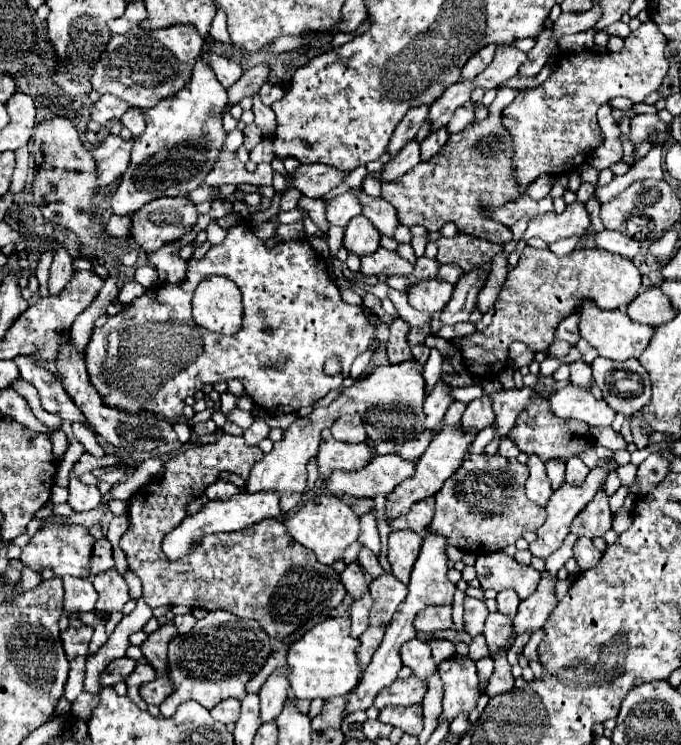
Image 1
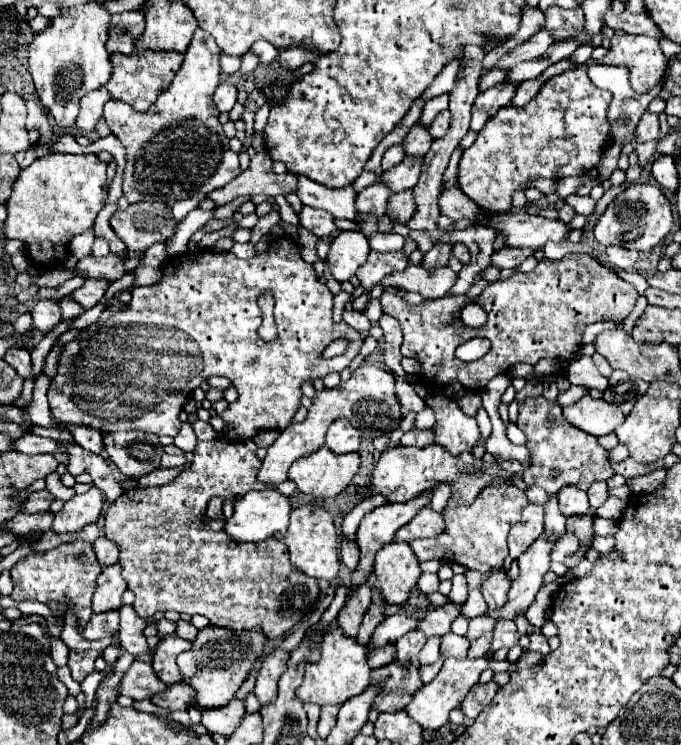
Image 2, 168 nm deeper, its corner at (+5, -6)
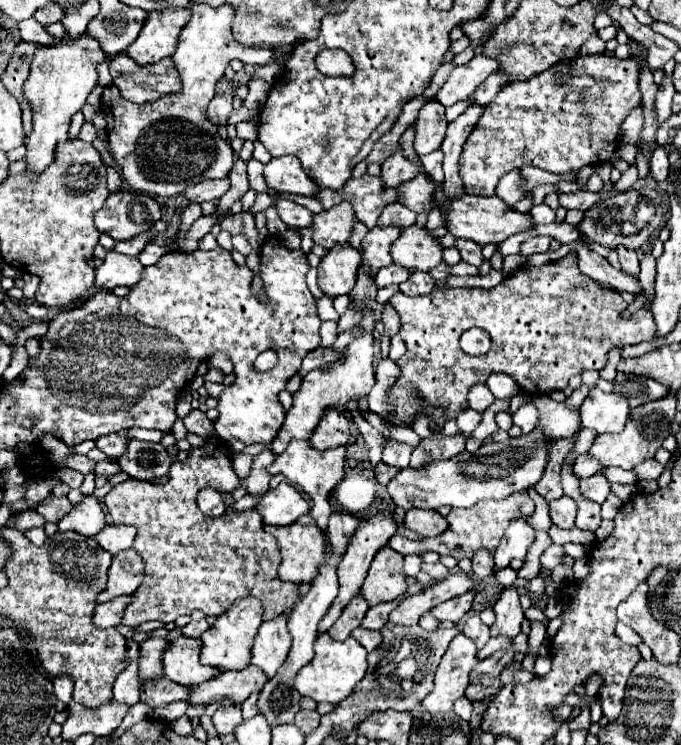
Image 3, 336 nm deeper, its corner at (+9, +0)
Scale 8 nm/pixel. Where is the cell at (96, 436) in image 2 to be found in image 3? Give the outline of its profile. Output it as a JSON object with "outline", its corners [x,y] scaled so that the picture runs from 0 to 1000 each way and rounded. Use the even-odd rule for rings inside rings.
{"outline":[[[164,581],[164,584],[144,587],[138,595],[141,595],[141,600],[144,600],[147,605],[153,605],[156,611],[162,611],[162,613],[176,613],[176,608],[182,608],[185,587],[182,587],[182,584],[173,584],[173,581]]]}

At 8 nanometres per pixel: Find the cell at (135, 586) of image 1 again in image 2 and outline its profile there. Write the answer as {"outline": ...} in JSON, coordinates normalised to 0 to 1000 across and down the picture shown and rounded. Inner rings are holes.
{"outline":[[[176,815],[176,847],[173,847],[176,866],[200,885],[206,879],[223,879],[214,855],[209,852],[209,844],[211,831],[206,831],[194,815]]]}

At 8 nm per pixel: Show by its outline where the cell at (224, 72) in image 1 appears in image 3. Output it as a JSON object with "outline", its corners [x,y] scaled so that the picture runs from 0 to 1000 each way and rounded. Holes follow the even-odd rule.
{"outline":[[[338,125],[317,128],[305,141],[305,160],[314,168],[332,168],[338,152],[341,152],[341,128]]]}

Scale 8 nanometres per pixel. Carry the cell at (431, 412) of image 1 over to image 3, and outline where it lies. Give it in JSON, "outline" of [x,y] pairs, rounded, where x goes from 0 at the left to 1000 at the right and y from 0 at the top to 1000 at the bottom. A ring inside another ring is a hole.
{"outline":[[[570,592],[567,600],[564,600],[564,608],[561,608],[561,619],[570,621],[570,624],[579,624],[579,627],[593,630],[602,621],[602,608],[605,608],[605,600],[602,597]]]}

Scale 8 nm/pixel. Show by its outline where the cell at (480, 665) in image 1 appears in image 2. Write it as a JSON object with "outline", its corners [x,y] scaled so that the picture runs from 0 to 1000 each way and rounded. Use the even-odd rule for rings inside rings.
{"outline":[[[655,885],[652,895],[646,898],[646,903],[637,909],[637,914],[631,914],[628,919],[623,919],[620,925],[611,928],[605,944],[596,949],[596,954],[602,957],[605,965],[611,965],[623,979],[643,979],[649,973],[658,970],[658,957],[664,952],[670,952],[678,938],[687,933],[690,922],[696,917],[702,917],[705,903],[717,895],[714,885],[681,885],[681,887],[670,887],[670,885]]]}

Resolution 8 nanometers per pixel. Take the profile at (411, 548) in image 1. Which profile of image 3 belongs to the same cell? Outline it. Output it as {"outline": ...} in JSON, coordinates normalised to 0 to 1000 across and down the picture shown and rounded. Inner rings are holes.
{"outline":[[[561,734],[552,742],[540,774],[532,785],[532,799],[540,812],[555,812],[561,807],[584,807],[599,796],[596,769],[593,769],[593,745],[581,742],[573,734]]]}

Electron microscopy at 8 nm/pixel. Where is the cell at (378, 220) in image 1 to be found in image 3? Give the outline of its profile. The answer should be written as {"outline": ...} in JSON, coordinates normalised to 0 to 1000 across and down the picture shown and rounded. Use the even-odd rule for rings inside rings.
{"outline":[[[429,208],[402,211],[388,224],[388,238],[391,238],[394,251],[402,251],[414,259],[432,259],[432,262],[464,267],[470,256],[470,251],[446,232],[441,216]]]}

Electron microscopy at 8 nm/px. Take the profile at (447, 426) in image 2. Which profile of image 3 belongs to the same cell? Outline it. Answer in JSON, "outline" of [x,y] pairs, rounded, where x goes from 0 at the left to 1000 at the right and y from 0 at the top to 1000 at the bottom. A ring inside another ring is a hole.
{"outline":[[[634,576],[634,584],[626,589],[617,589],[614,600],[605,605],[605,624],[623,624],[623,619],[637,616],[658,616],[684,603],[684,587],[678,581],[673,584],[652,584],[646,576]]]}

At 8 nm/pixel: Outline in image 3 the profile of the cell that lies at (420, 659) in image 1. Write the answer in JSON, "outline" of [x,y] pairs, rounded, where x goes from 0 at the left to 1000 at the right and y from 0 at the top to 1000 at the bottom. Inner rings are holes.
{"outline":[[[520,844],[517,847],[517,855],[540,874],[540,877],[546,877],[549,871],[555,871],[558,868],[558,863],[561,863],[561,850],[558,847],[540,847],[540,844]]]}

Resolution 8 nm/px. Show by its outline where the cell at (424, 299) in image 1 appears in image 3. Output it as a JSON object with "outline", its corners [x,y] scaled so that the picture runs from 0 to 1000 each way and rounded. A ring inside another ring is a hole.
{"outline":[[[605,302],[590,310],[584,323],[576,329],[573,342],[579,353],[593,361],[628,366],[649,350],[649,332],[623,305]]]}

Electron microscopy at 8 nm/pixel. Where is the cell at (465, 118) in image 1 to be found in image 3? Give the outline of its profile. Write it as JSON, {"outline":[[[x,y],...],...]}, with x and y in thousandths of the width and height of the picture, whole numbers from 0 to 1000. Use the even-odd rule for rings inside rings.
{"outline":[[[640,133],[617,146],[617,154],[611,160],[611,184],[608,184],[608,200],[614,208],[634,205],[649,195],[658,168],[652,149],[655,144],[646,141]]]}

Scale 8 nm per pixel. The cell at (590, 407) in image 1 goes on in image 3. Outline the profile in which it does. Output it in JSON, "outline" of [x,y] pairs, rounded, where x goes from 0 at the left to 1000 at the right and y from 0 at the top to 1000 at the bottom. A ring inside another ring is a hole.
{"outline":[[[869,522],[869,528],[852,544],[855,573],[866,573],[875,581],[907,581],[916,576],[925,546],[919,536],[907,528],[887,528]]]}

